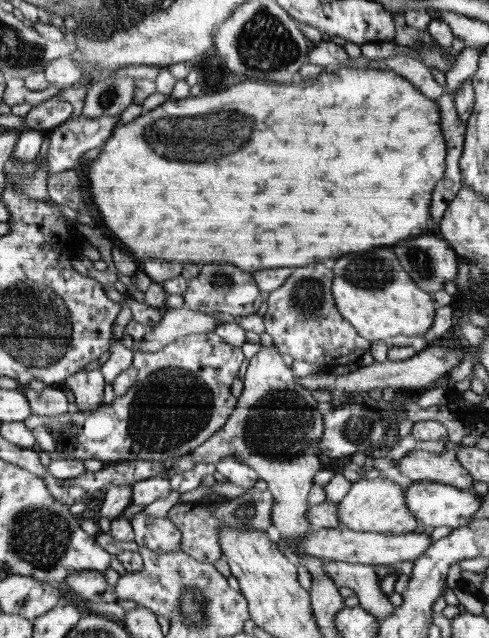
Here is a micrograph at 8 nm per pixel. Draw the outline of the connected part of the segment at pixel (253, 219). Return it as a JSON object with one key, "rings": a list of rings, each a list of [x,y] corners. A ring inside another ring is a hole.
{"rings":[[[345,67],[332,73],[322,71],[315,79],[302,79],[292,83],[248,80],[210,96],[200,94],[198,97],[190,96],[180,100],[170,98],[147,114],[116,127],[98,157],[90,162],[86,170],[88,194],[100,214],[102,226],[112,236],[112,240],[138,260],[158,258],[186,264],[228,262],[250,273],[256,273],[256,268],[303,268],[324,258],[338,258],[348,252],[364,252],[376,246],[390,246],[394,242],[400,242],[400,238],[421,235],[424,230],[433,226],[428,222],[431,220],[428,208],[432,188],[444,174],[444,158],[448,152],[447,146],[444,146],[445,141],[442,140],[440,119],[438,99],[426,98],[414,88],[412,82],[397,76],[393,71]]]}

